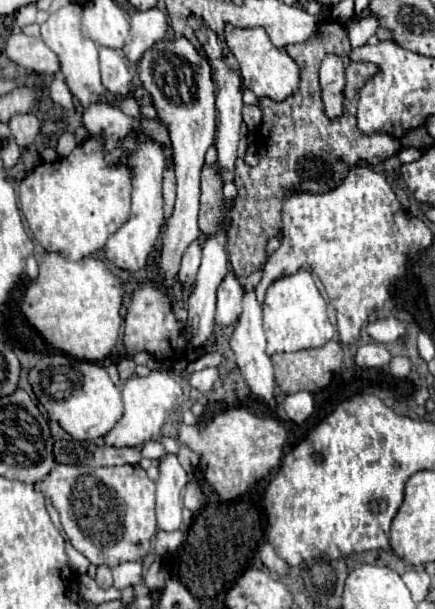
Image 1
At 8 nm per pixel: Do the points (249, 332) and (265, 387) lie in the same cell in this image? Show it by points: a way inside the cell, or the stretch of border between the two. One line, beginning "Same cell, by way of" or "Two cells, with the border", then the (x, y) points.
Same cell, by way of (261, 359)

